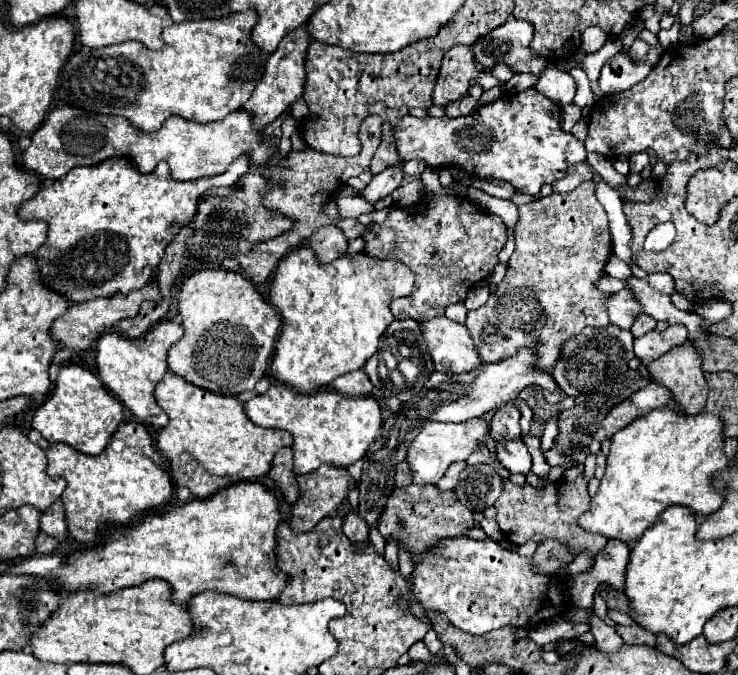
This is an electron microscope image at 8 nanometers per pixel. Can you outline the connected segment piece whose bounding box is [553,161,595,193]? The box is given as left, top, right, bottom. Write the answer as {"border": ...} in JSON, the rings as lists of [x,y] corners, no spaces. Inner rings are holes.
{"border":[[[585,161],[581,165],[575,165],[567,171],[567,175],[559,181],[553,183],[553,191],[555,193],[565,193],[565,191],[573,191],[577,185],[585,183],[585,181],[591,181],[595,175],[595,169]]]}

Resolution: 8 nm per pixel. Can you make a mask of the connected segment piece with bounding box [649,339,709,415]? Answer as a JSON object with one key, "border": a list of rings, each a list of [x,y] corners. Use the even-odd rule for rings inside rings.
{"border":[[[687,339],[683,345],[673,347],[661,359],[653,361],[653,365],[649,365],[649,375],[657,383],[663,383],[665,387],[671,389],[671,393],[675,395],[675,403],[683,405],[683,409],[689,415],[695,415],[695,413],[703,411],[705,401],[707,401],[707,391],[709,391],[707,381],[705,381],[705,373],[701,369],[701,363],[703,363],[703,359],[701,359],[699,349],[695,347],[695,343],[691,339]]]}

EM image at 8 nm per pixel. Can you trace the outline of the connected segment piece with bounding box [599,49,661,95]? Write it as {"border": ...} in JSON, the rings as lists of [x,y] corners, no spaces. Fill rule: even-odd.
{"border":[[[649,49],[647,59],[643,63],[635,63],[624,53],[617,53],[611,59],[619,59],[617,61],[608,60],[603,69],[601,69],[601,79],[599,85],[603,89],[605,95],[613,95],[613,93],[621,93],[625,89],[631,88],[634,84],[639,83],[649,75],[651,67],[659,61],[661,51],[659,49]]]}

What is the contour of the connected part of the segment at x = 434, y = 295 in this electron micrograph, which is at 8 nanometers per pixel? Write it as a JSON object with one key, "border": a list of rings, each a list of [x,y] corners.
{"border":[[[423,195],[419,203],[413,207],[391,207],[389,217],[383,223],[375,223],[369,231],[363,233],[367,245],[365,253],[377,259],[395,259],[405,265],[409,265],[417,275],[417,291],[395,299],[391,303],[391,311],[395,319],[417,319],[417,321],[429,321],[429,317],[439,317],[445,313],[445,307],[451,303],[459,303],[465,299],[471,285],[483,281],[489,277],[493,267],[497,265],[497,255],[503,249],[507,241],[507,227],[505,223],[483,209],[477,209],[471,201],[463,199],[435,199],[431,195]]]}

